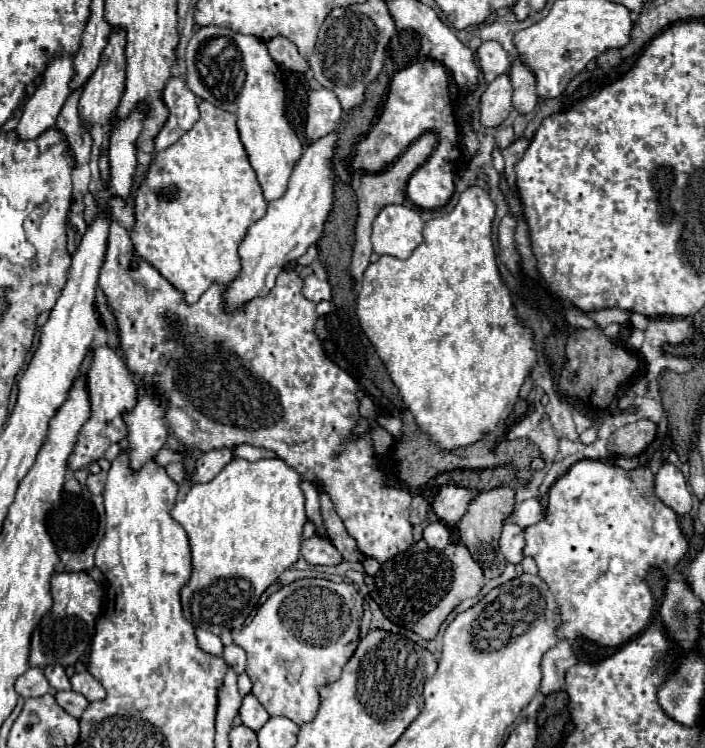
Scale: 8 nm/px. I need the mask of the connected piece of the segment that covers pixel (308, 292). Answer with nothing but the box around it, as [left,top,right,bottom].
[303,274,331,302]

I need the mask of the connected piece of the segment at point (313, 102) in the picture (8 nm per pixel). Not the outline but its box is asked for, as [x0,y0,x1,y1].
[305,88,341,140]

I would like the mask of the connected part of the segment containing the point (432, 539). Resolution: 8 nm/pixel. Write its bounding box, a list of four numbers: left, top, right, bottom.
[423,522,450,550]

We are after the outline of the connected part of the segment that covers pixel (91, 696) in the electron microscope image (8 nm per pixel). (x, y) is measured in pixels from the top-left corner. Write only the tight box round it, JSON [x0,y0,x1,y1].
[71,672,105,702]

